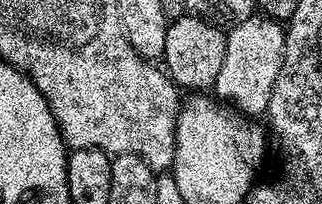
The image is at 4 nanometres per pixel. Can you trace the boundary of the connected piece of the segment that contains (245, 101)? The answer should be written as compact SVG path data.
M252 18L236 24L234 28L226 33L226 38L225 62L221 62L221 74L217 74L215 79L214 95L220 101L234 106L240 113L251 118L258 117L258 112L260 114L266 113L271 91L277 82L277 74L281 74L283 51L287 45L287 33L284 25L278 20Z

